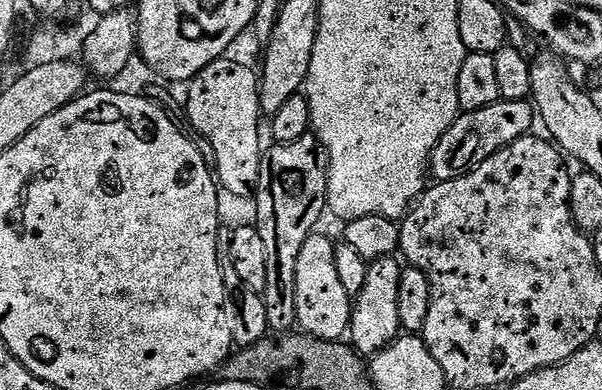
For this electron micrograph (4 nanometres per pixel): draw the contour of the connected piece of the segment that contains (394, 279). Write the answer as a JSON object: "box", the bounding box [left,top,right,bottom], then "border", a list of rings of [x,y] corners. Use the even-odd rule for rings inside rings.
{"box":[348,256,403,358],"border":[[[385,256],[368,263],[368,274],[364,277],[364,290],[353,297],[350,310],[348,343],[359,356],[369,358],[384,350],[402,332],[399,313],[400,274],[403,265],[397,264],[394,256]]]}

